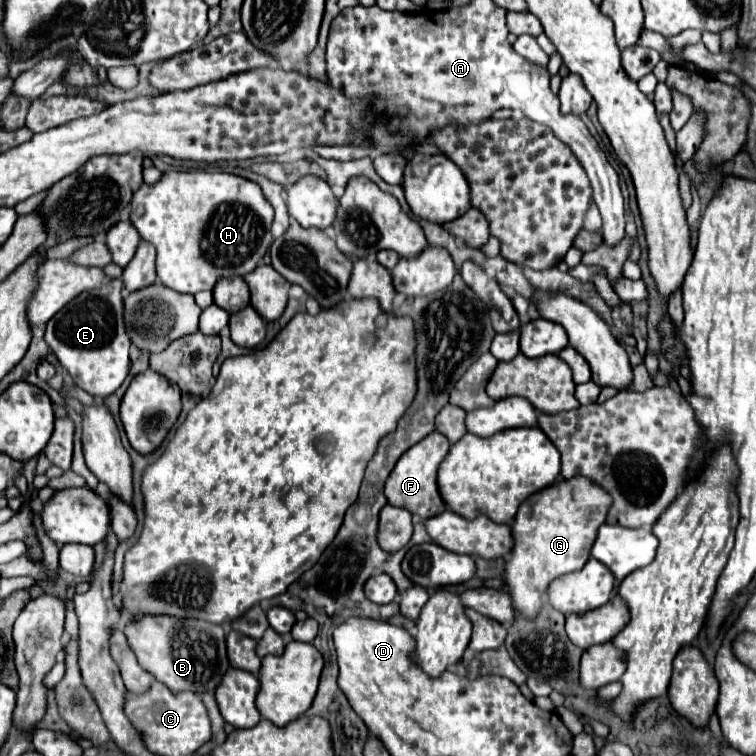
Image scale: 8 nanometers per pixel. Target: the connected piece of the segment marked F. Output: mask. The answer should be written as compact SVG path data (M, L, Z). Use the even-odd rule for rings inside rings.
M432 432L428 434L424 440L420 440L416 446L412 446L408 452L402 454L402 458L398 460L398 464L394 466L384 494L388 498L388 502L392 502L394 506L406 508L412 514L418 514L422 520L430 518L432 514L440 514L446 510L446 504L438 492L438 484L436 484L436 472L440 462L446 458L450 450L450 442L448 438L444 438L444 434L440 432Z

